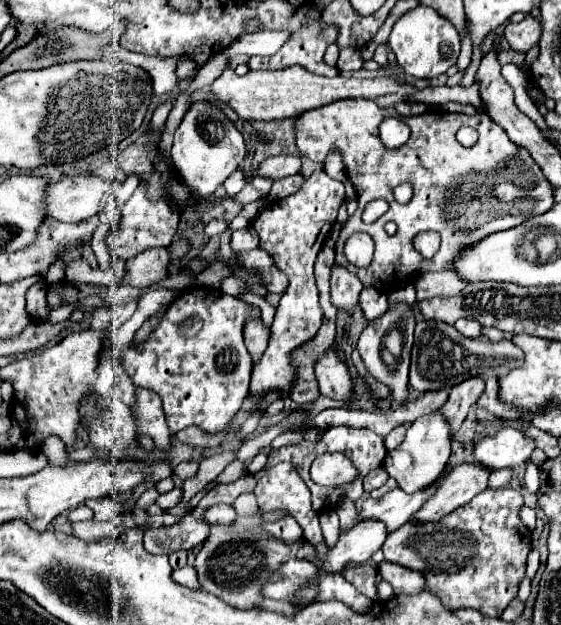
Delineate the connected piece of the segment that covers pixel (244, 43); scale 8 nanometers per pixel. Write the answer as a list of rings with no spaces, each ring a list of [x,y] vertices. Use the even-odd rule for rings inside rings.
[[[264,30],[252,34],[243,34],[230,46],[223,49],[222,53],[228,57],[238,54],[271,56],[284,45],[290,34],[286,30]]]

